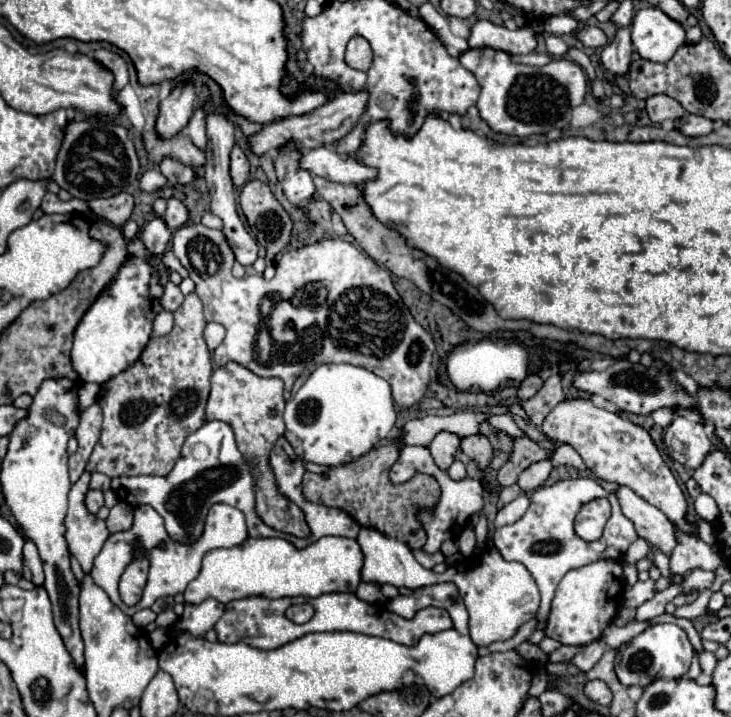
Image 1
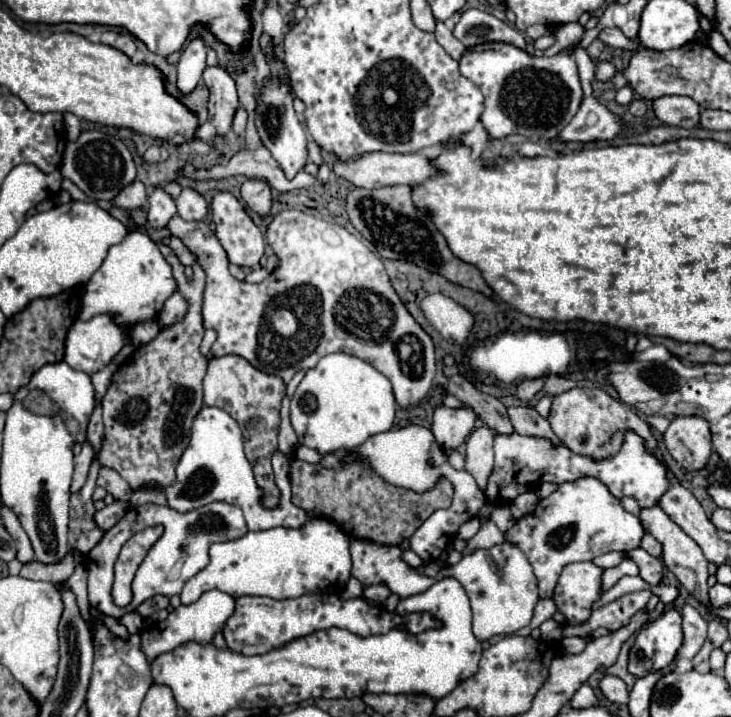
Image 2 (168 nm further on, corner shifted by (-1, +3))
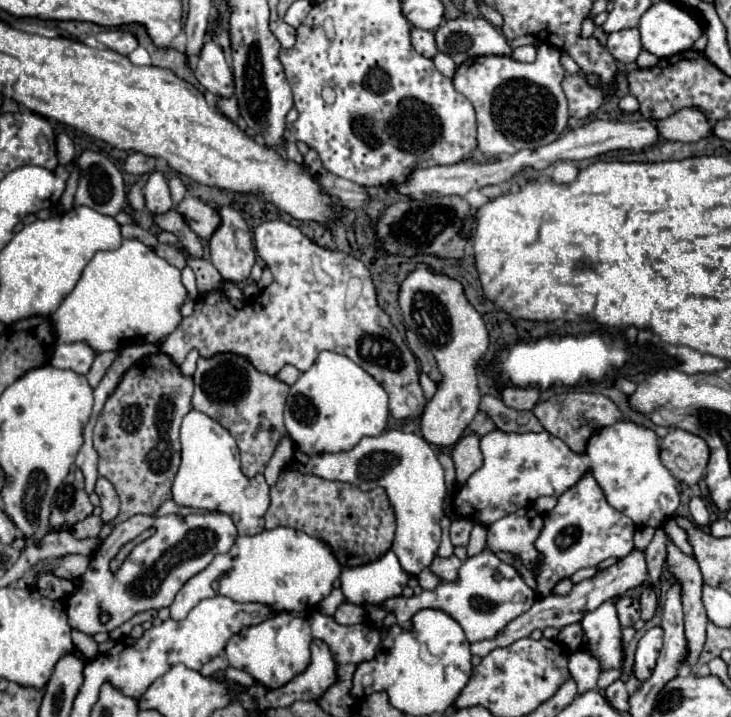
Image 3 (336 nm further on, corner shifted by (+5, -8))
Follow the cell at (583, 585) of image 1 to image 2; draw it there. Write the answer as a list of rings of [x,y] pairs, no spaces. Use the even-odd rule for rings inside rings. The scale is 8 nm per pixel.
[[[591,561],[571,563],[563,569],[559,583],[555,587],[553,599],[557,603],[557,609],[567,617],[567,623],[575,625],[575,623],[583,623],[585,619],[589,619],[591,605],[601,597],[601,575],[603,575],[603,569],[595,567]]]

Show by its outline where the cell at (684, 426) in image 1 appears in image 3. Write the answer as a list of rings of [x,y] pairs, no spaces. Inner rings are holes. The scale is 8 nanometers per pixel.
[[[671,428],[661,442],[661,460],[679,482],[693,486],[703,478],[709,448],[703,438]]]

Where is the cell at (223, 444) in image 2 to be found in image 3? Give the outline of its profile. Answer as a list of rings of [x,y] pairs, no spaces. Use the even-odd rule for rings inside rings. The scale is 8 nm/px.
[[[191,410],[181,424],[181,466],[173,480],[173,500],[179,506],[223,512],[235,520],[241,536],[255,536],[265,530],[265,512],[269,508],[269,484],[265,476],[247,478],[239,466],[239,448],[235,438],[219,422],[203,412]]]

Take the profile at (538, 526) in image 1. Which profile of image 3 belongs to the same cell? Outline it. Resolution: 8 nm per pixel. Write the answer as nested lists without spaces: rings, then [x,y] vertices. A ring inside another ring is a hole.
[[[585,474],[581,482],[563,492],[557,506],[543,516],[543,530],[535,540],[535,548],[539,552],[535,566],[537,596],[549,596],[559,580],[569,578],[581,568],[597,566],[607,558],[629,556],[633,552],[633,534],[633,520],[611,508],[591,474]]]

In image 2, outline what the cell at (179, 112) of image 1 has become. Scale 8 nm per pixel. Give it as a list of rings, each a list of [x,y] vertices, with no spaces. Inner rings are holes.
[[[199,33],[187,43],[177,65],[177,87],[185,95],[191,93],[195,85],[201,81],[201,73],[207,67],[205,57],[207,57],[207,43],[205,43],[205,35]]]

